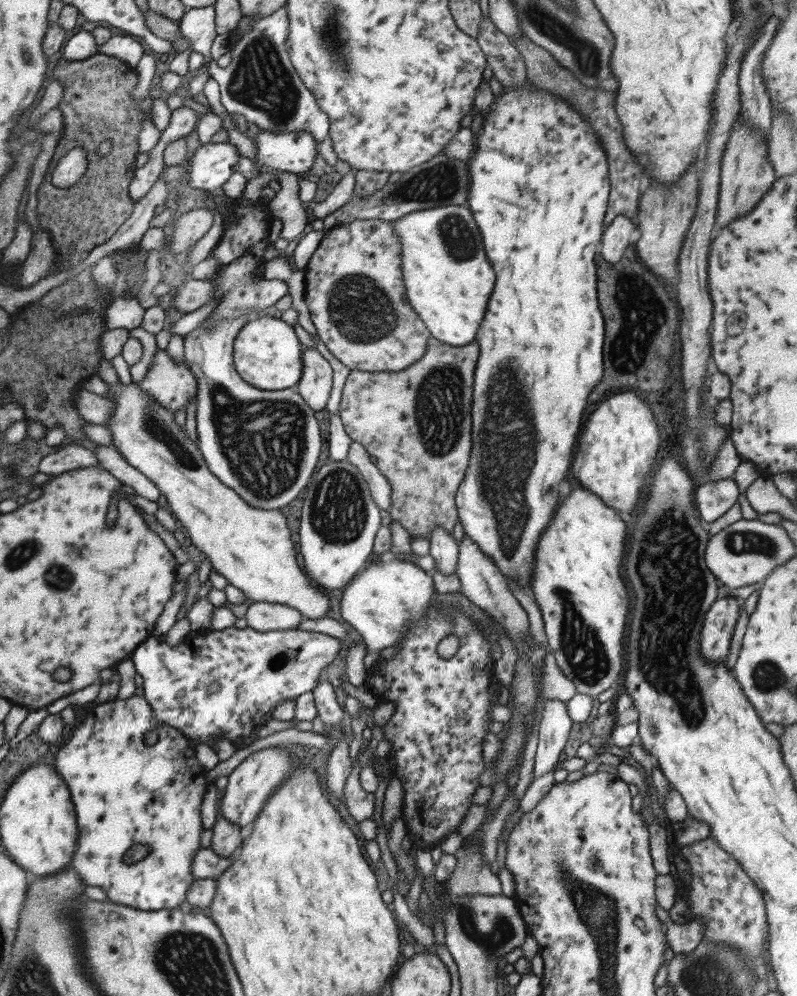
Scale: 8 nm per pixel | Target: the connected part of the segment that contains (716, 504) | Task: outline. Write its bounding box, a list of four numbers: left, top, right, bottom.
[694,479,737,525]

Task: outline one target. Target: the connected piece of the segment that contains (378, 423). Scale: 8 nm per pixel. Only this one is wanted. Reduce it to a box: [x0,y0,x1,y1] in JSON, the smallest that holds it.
[337,336,478,540]

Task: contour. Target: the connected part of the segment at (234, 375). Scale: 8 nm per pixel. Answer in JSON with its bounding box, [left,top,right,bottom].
[182,315,321,510]

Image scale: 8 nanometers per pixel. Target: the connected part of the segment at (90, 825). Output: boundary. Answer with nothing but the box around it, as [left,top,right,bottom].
[53,696,209,912]

